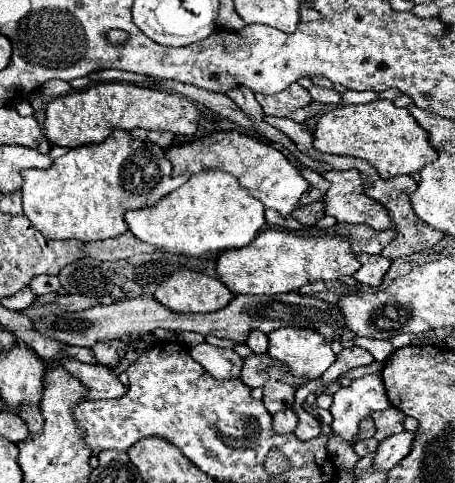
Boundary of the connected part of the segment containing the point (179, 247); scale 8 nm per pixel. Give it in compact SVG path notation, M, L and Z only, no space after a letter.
M222 170L198 172L156 206L126 212L124 218L138 240L162 252L206 260L214 260L222 250L248 246L266 222L264 206L252 198L232 174Z

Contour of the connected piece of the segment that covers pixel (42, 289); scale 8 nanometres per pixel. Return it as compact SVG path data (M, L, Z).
M36 276L32 282L30 282L32 290L40 296L40 294L48 294L48 292L56 292L60 288L60 282L58 282L58 276Z

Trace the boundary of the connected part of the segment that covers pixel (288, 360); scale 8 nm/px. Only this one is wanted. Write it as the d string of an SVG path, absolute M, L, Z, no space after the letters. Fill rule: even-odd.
M280 328L268 334L268 354L288 368L288 374L304 378L306 382L316 380L334 364L334 352L330 340L314 330L302 328Z

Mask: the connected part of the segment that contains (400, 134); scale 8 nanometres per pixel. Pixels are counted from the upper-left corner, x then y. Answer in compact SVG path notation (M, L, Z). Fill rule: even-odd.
M390 100L340 106L322 114L314 130L314 148L326 154L362 158L370 162L384 180L398 174L420 172L428 162L438 158L438 152L428 142L428 132L418 126L406 108L396 108Z

